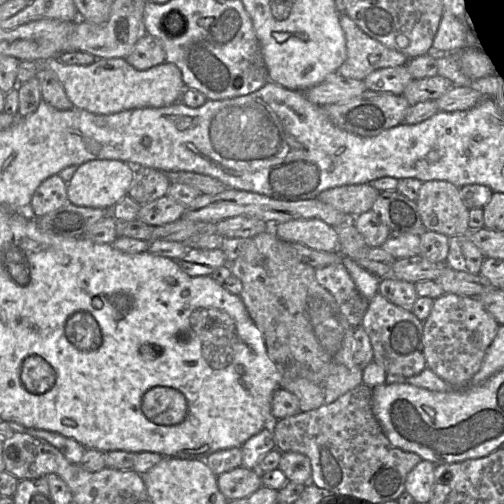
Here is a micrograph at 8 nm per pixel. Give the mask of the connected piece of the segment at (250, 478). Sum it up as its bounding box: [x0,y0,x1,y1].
[217,466,263,501]

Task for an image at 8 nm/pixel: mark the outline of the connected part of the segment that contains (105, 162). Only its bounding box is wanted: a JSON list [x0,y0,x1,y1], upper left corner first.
[67,159,135,209]

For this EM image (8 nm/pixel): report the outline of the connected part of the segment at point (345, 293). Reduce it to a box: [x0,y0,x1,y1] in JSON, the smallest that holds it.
[315,263,369,329]

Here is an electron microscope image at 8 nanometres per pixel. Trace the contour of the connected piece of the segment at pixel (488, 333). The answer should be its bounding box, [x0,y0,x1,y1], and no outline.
[423,293,499,386]

